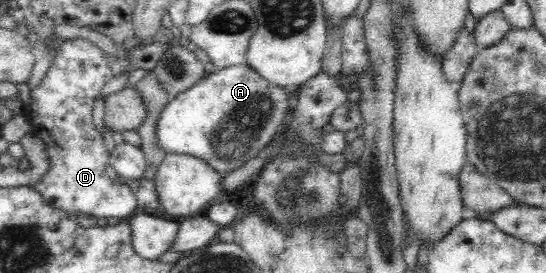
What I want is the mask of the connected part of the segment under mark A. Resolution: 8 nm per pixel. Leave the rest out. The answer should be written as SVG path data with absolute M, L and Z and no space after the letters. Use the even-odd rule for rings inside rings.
M248 65L227 66L169 99L156 119L155 137L167 153L189 154L225 174L255 157L274 134L280 135L292 107L289 92L266 82Z

